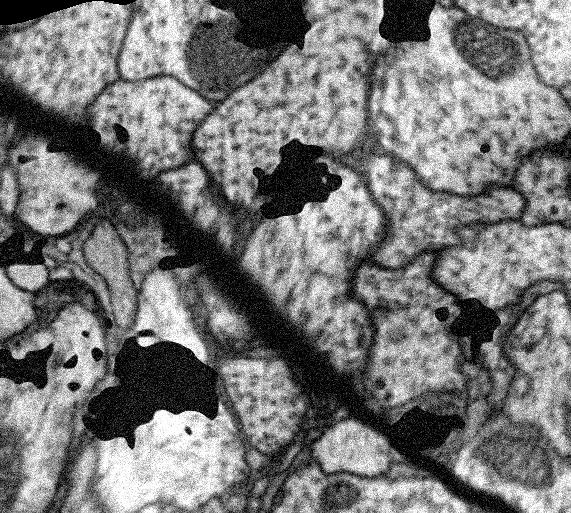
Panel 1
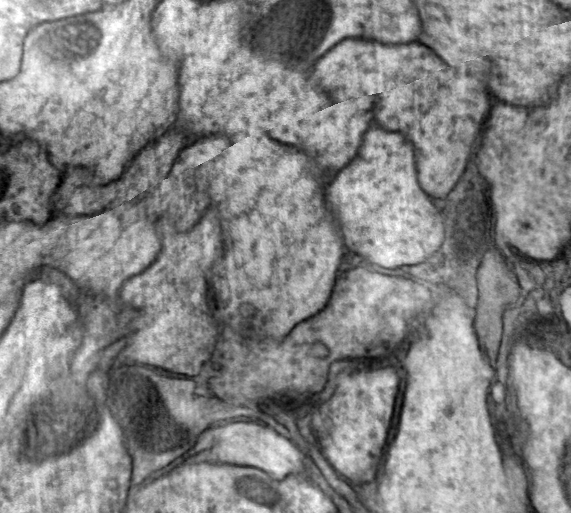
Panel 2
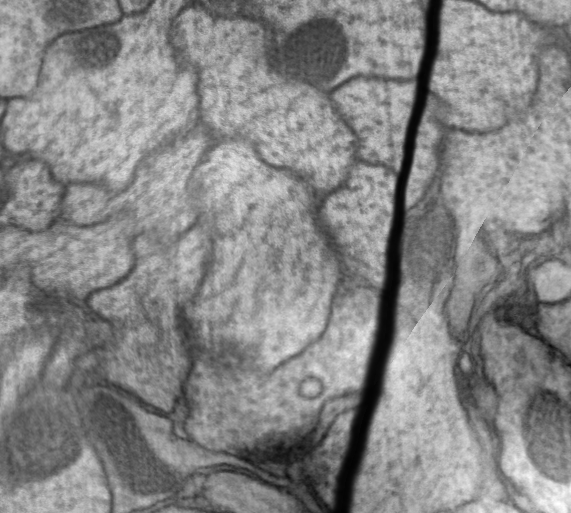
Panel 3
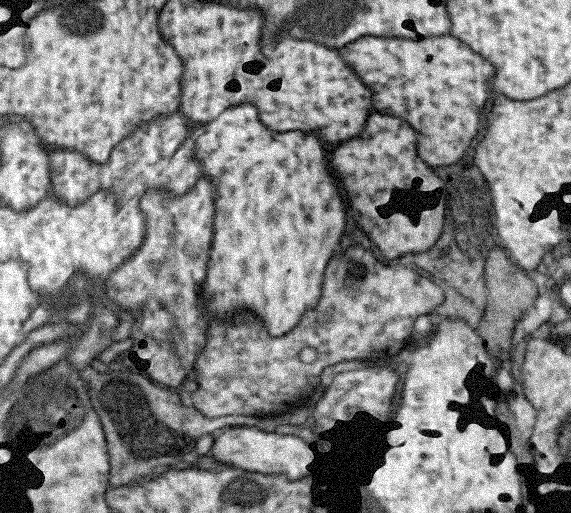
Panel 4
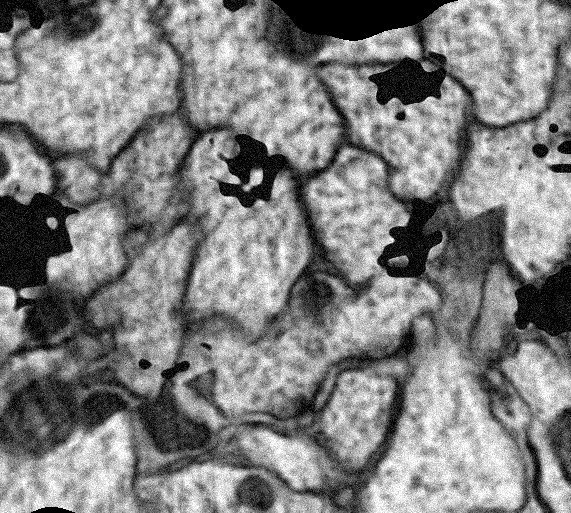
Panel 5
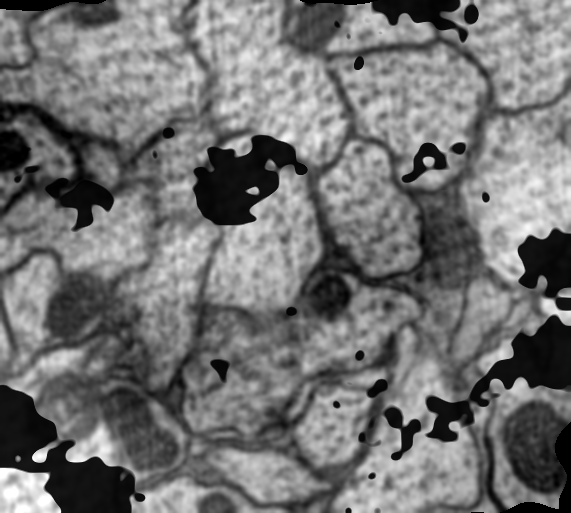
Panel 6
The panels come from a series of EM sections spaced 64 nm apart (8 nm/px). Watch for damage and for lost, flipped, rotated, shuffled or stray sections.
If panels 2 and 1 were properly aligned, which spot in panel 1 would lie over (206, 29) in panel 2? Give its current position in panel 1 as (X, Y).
(335, 13)

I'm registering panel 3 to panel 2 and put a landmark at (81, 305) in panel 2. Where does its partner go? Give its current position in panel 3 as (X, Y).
(48, 310)

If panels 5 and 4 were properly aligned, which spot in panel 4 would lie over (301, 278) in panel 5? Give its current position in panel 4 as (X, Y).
(336, 253)

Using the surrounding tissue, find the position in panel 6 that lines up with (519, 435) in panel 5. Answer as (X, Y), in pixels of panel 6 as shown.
(479, 431)

